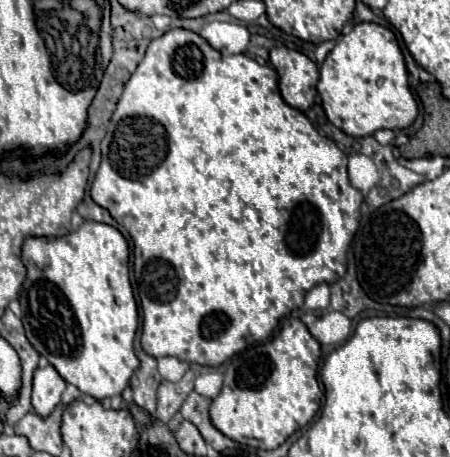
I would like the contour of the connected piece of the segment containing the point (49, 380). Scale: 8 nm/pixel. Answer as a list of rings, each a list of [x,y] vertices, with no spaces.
[[[38,368],[34,374],[34,390],[32,390],[32,408],[38,416],[50,416],[50,412],[60,404],[60,394],[64,392],[66,382],[52,368]]]

